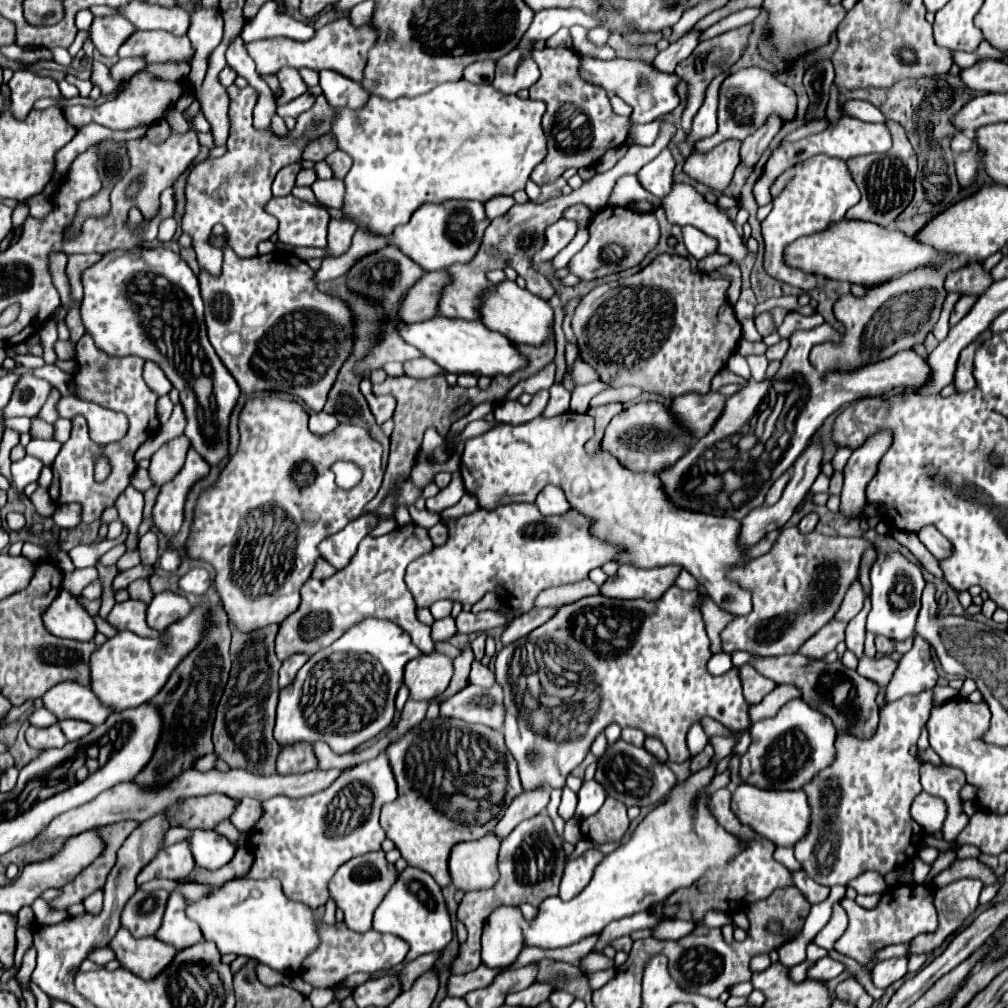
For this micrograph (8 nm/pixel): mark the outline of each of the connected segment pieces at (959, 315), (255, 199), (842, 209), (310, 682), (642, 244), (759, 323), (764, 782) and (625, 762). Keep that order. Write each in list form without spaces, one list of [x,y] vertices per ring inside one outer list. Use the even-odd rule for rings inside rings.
[[[962,296],[958,302],[956,302],[956,306],[954,306],[954,310],[952,310],[952,316],[950,316],[950,326],[954,326],[954,324],[958,324],[958,320],[962,320],[968,312],[970,312],[970,308],[972,308],[972,304],[976,304],[976,296]]]
[[[236,84],[226,88],[230,96],[230,136],[228,152],[220,158],[204,160],[194,166],[186,178],[186,206],[182,216],[182,232],[192,236],[192,246],[198,254],[198,262],[210,274],[221,272],[223,252],[208,244],[210,230],[222,224],[230,234],[230,246],[242,258],[258,254],[256,246],[268,240],[278,230],[278,220],[264,212],[264,204],[272,198],[272,182],[280,168],[286,164],[274,164],[274,132],[256,130],[253,126],[253,109],[258,100],[254,88],[238,88]]]
[[[812,156],[808,158],[798,174],[788,182],[784,192],[774,200],[774,210],[770,216],[762,222],[762,236],[766,244],[766,254],[764,254],[764,268],[770,276],[788,282],[794,288],[800,290],[812,290],[816,288],[816,276],[806,274],[802,270],[790,268],[784,264],[784,248],[794,242],[800,236],[808,236],[814,232],[820,232],[828,228],[832,222],[838,222],[844,218],[846,210],[852,208],[860,200],[860,192],[846,168],[846,162],[840,158],[830,158],[830,156]]]
[[[368,618],[360,622],[350,632],[340,636],[334,644],[316,652],[300,668],[294,682],[280,690],[278,714],[276,714],[276,726],[274,726],[276,742],[280,746],[288,746],[300,740],[312,742],[312,744],[320,740],[320,742],[326,742],[336,754],[352,752],[356,746],[378,736],[386,726],[392,724],[394,712],[396,712],[394,698],[398,688],[402,686],[404,666],[416,656],[422,656],[422,652],[412,644],[408,634],[396,624],[388,620],[378,620],[378,618]],[[356,686],[358,686],[358,700],[352,698],[350,694],[350,688],[356,688]]]
[[[606,206],[602,212],[596,214],[596,218],[590,224],[590,240],[572,260],[570,270],[572,274],[580,276],[582,280],[596,280],[608,274],[616,274],[622,270],[628,270],[642,262],[642,258],[658,244],[660,228],[656,222],[656,216],[650,214],[638,214],[628,208],[610,208]]]
[[[764,312],[764,314],[760,314],[758,318],[756,318],[756,328],[760,330],[760,334],[762,336],[768,336],[768,334],[772,334],[774,332],[774,320],[772,320],[772,314],[768,314],[768,312]]]
[[[790,700],[776,716],[758,720],[750,728],[752,744],[742,756],[740,776],[746,784],[754,784],[764,790],[800,790],[812,776],[832,764],[836,728],[828,716],[816,708],[804,704],[804,700]]]
[[[618,740],[608,746],[604,756],[598,760],[596,782],[604,786],[608,796],[620,800],[622,804],[642,808],[658,804],[677,784],[677,779],[672,770],[664,762],[658,762],[646,748],[636,748],[624,740]]]

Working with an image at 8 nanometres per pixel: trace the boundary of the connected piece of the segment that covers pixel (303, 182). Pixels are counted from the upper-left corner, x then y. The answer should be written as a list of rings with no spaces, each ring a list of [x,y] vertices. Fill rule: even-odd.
[[[304,168],[298,172],[298,178],[296,178],[296,186],[312,186],[316,182],[316,170],[314,168]]]

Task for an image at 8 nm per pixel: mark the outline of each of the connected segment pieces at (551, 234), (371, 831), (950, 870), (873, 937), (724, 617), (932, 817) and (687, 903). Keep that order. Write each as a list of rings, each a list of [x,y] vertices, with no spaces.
[[[560,218],[556,224],[552,224],[546,230],[546,246],[534,256],[534,264],[544,262],[544,260],[552,260],[562,248],[568,246],[568,242],[576,236],[576,232],[578,232],[576,220]]]
[[[386,754],[346,770],[326,790],[292,800],[274,796],[262,802],[262,816],[248,834],[246,848],[254,856],[248,878],[278,878],[286,898],[316,910],[328,900],[328,882],[354,856],[380,850],[386,832],[378,824],[380,808],[396,800],[396,782]]]
[[[964,858],[964,860],[956,860],[952,866],[948,866],[946,870],[942,870],[934,878],[934,886],[944,886],[948,882],[962,880],[962,878],[980,880],[984,886],[990,886],[990,884],[998,882],[998,876],[994,874],[994,870],[990,866],[986,866],[978,858]]]
[[[896,884],[896,886],[890,886],[882,894],[878,906],[872,908],[872,910],[866,910],[862,906],[858,906],[854,900],[848,900],[848,898],[842,898],[840,906],[848,914],[848,928],[838,938],[834,948],[844,956],[854,958],[858,964],[866,964],[870,960],[872,952],[882,950],[888,944],[908,942],[922,932],[934,932],[936,926],[938,926],[936,910],[934,910],[934,904],[932,904],[932,888],[928,888],[924,884]]]
[[[708,600],[702,606],[702,616],[706,622],[706,632],[710,636],[710,644],[712,644],[712,654],[718,654],[722,650],[720,646],[720,630],[724,630],[724,626],[732,620],[730,612],[722,612],[720,606],[712,604],[712,600]]]
[[[926,792],[918,794],[912,802],[912,808],[910,808],[910,814],[912,818],[926,830],[926,832],[938,832],[944,824],[944,816],[948,814],[946,812],[946,804],[944,800],[936,798],[936,796],[928,796]]]
[[[726,786],[718,792],[712,794],[710,798],[710,810],[716,816],[716,820],[732,834],[750,840],[750,846],[740,852],[740,856],[736,856],[732,860],[732,864],[720,866],[712,872],[708,872],[706,876],[702,876],[696,884],[692,884],[690,888],[680,888],[674,894],[670,894],[664,902],[658,902],[650,908],[652,914],[658,914],[662,918],[680,918],[680,920],[690,920],[690,922],[700,922],[704,912],[708,910],[724,910],[724,912],[736,912],[746,908],[750,902],[754,900],[762,900],[768,898],[776,888],[782,886],[792,886],[792,876],[790,870],[786,870],[782,864],[778,864],[772,854],[774,854],[774,844],[768,842],[768,838],[754,834],[748,826],[740,824],[740,820],[732,814],[730,810],[730,796],[732,796],[732,788]]]

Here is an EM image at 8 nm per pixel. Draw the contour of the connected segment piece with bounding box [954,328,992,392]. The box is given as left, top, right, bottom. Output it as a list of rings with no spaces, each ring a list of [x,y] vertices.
[[[990,328],[984,330],[972,344],[968,344],[960,352],[960,360],[958,360],[958,368],[956,368],[956,376],[954,376],[954,384],[956,384],[958,392],[966,392],[966,390],[972,390],[976,386],[976,380],[972,376],[972,362],[974,362],[976,348],[980,348],[980,344],[984,344],[984,340],[988,340],[988,336],[992,336]]]

